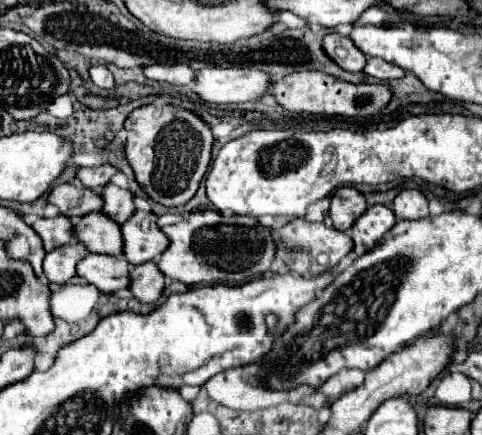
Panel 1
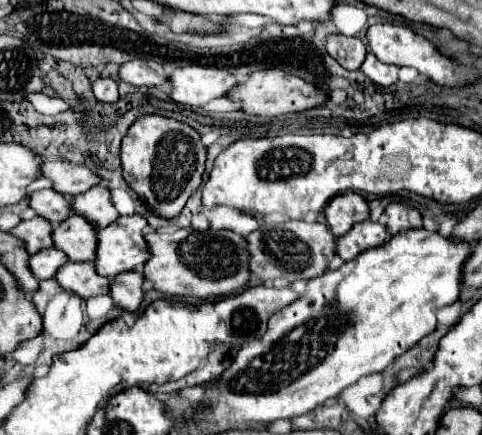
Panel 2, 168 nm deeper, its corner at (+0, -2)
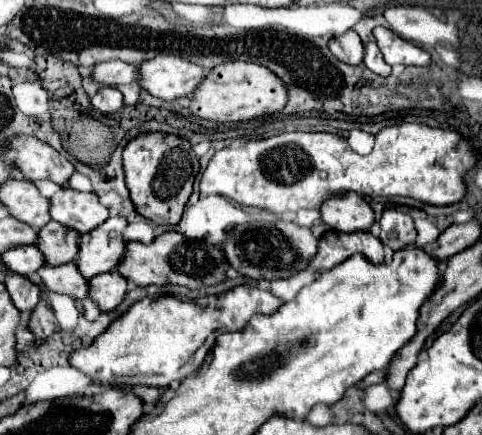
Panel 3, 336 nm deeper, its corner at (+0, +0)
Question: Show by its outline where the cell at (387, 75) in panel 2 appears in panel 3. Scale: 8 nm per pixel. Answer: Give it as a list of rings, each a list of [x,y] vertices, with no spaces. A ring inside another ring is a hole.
[[[368,43],[368,45],[366,45],[364,65],[366,65],[368,69],[372,69],[372,73],[378,73],[378,75],[382,75],[382,77],[390,75],[390,71],[392,71],[392,67],[382,59],[382,53],[380,53],[380,49],[376,47],[376,43]]]

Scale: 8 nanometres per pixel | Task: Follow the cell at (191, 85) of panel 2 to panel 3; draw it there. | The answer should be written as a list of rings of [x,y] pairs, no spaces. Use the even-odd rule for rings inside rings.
[[[162,53],[140,65],[140,85],[154,97],[176,101],[192,97],[206,71],[178,53]]]

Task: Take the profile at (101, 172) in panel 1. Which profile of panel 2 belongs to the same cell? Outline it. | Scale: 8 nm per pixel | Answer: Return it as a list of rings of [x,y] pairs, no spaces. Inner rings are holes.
[[[44,161],[40,165],[40,173],[52,181],[54,191],[66,197],[74,197],[82,191],[88,191],[100,181],[100,177],[94,175],[88,167],[72,165],[70,161]]]

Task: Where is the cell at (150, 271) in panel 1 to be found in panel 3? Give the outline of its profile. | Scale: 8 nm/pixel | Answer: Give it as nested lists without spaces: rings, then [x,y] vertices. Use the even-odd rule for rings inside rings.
[[[118,271],[102,273],[90,279],[90,297],[98,301],[102,311],[114,311],[126,297],[128,281]]]

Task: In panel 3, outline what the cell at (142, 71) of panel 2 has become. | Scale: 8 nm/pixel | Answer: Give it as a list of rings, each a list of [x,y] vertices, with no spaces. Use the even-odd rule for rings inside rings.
[[[110,59],[104,63],[98,63],[94,67],[92,77],[100,83],[100,85],[128,85],[138,81],[138,65],[132,63],[124,63],[120,59]]]

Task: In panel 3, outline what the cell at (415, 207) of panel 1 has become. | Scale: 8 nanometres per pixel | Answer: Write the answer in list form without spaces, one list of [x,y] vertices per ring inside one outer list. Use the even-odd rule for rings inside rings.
[[[386,207],[380,217],[380,241],[392,251],[398,251],[416,241],[416,227],[408,213],[402,213],[396,207]]]

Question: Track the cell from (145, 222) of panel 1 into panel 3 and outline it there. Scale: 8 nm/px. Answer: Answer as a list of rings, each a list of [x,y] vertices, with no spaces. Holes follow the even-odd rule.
[[[118,215],[106,219],[100,227],[82,235],[78,271],[86,279],[118,269],[118,263],[122,263],[122,257],[126,255],[126,239],[122,235],[126,225],[128,221]]]

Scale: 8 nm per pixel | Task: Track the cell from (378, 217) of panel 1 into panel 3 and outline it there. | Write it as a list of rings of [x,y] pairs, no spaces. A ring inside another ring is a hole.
[[[326,231],[320,237],[318,253],[314,255],[310,265],[316,269],[332,269],[354,253],[364,253],[374,263],[384,261],[384,245],[370,231],[356,231],[356,233]]]

